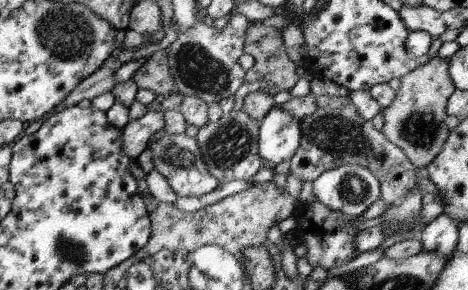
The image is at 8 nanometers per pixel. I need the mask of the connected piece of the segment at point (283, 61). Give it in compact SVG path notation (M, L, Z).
M250 21L243 36L243 53L254 60L254 65L245 72L244 82L271 82L288 92L297 82L296 65L287 57L281 34L276 28Z

